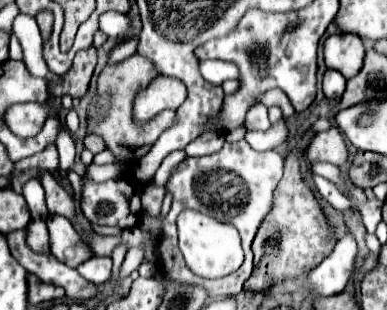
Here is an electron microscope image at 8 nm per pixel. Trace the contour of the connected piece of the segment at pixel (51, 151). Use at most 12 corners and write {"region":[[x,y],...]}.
{"region":[[50,144],[42,152],[16,162],[16,172],[40,168],[58,172],[59,156]]}

